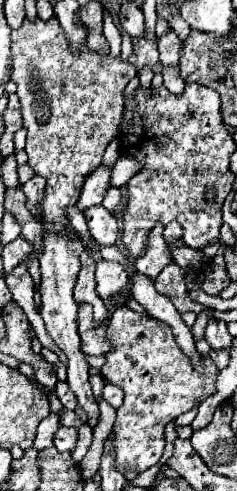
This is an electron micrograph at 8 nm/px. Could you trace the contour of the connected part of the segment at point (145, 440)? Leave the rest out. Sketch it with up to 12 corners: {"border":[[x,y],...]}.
{"border":[[115,310],[101,374],[124,392],[115,468],[145,472],[165,426],[215,394],[169,324]]}

